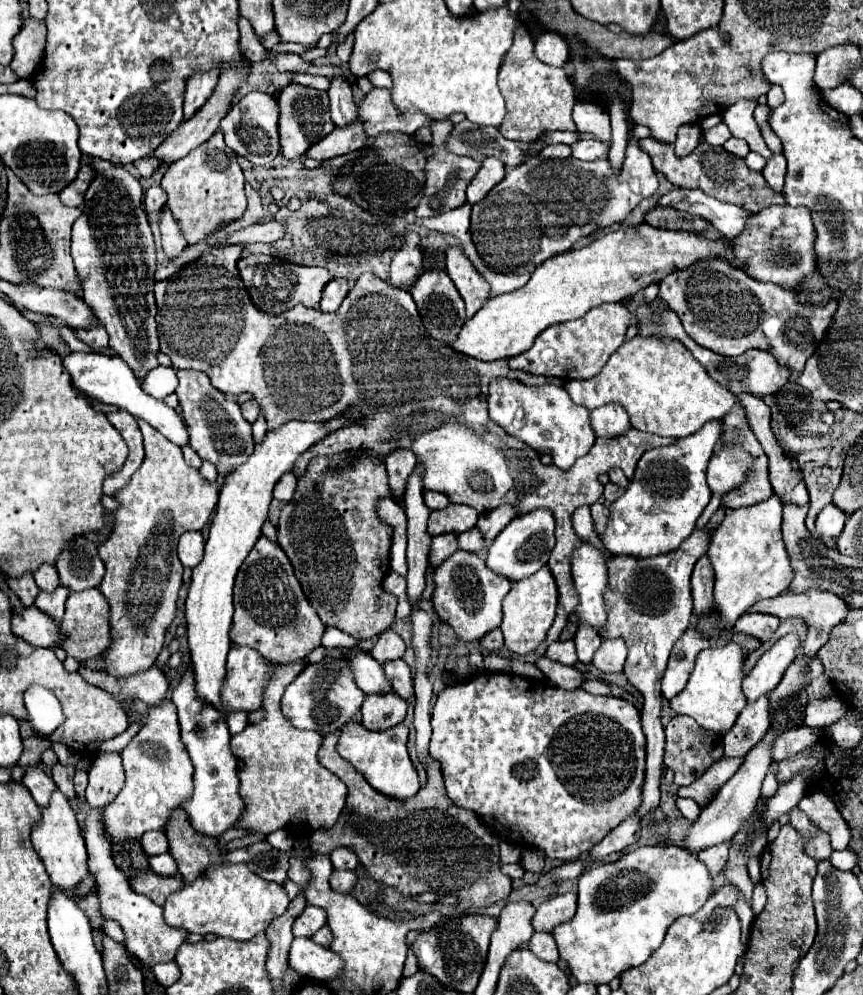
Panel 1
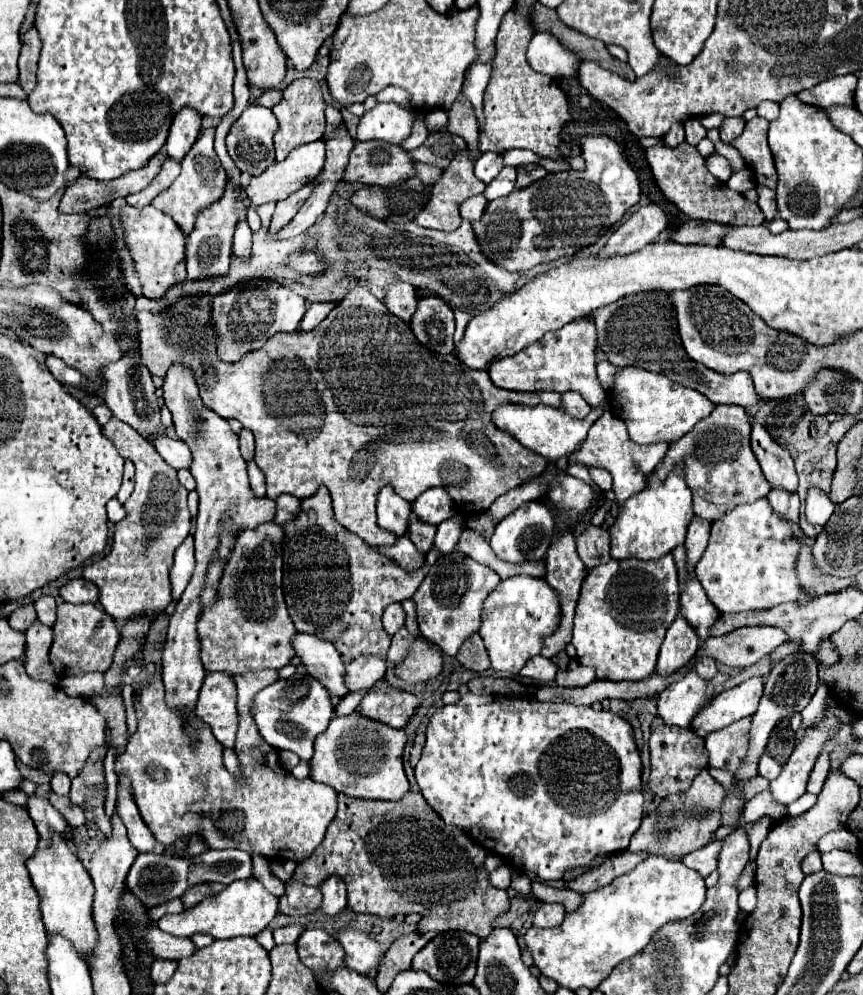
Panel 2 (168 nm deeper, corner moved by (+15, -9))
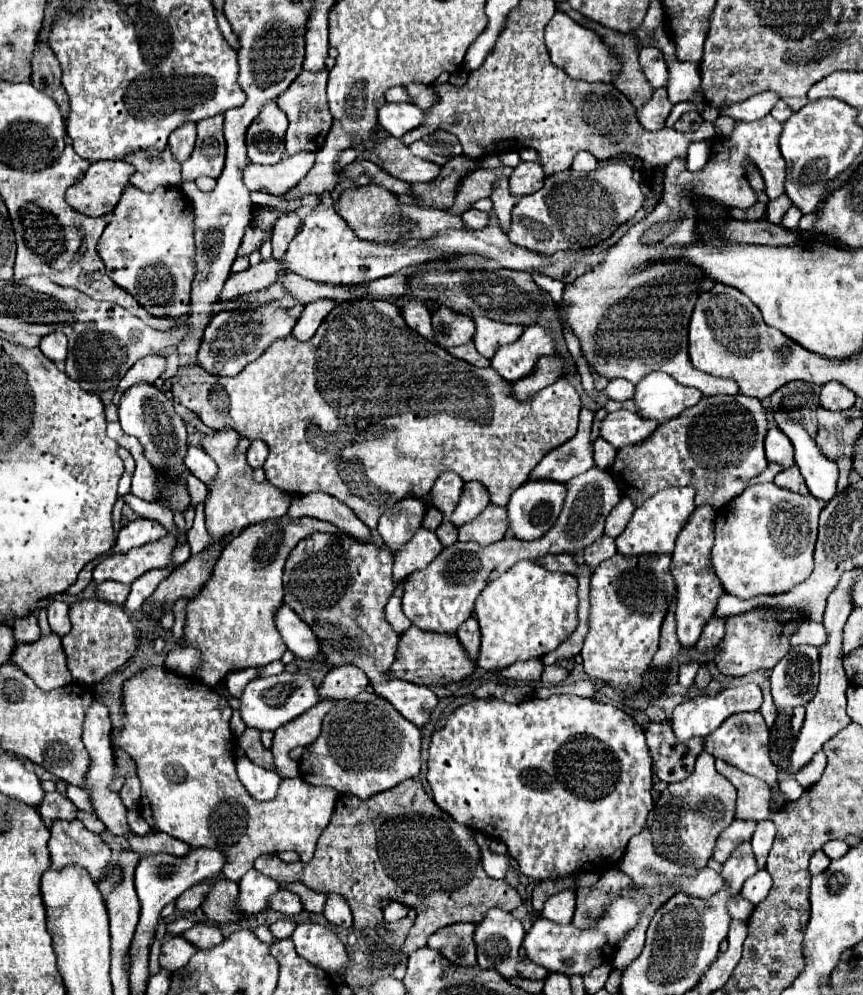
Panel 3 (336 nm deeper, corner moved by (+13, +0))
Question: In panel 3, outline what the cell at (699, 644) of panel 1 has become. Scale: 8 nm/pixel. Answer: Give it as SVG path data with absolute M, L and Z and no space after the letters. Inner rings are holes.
M696 507L690 515L690 521L682 527L682 533L676 539L676 551L672 553L672 577L678 589L678 639L682 645L694 647L700 639L704 625L714 617L714 609L718 605L718 597L724 593L722 583L718 581L714 567L710 565L710 549L714 545L714 517L716 511L706 507Z

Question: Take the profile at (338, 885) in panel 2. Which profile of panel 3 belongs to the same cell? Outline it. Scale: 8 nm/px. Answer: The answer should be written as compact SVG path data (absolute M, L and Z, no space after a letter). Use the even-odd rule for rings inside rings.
M334 893L328 895L328 903L326 903L326 909L324 909L324 917L328 919L328 923L332 923L336 927L344 927L344 929L350 929L352 927L350 907L344 901L344 897L340 897L340 895L334 895Z

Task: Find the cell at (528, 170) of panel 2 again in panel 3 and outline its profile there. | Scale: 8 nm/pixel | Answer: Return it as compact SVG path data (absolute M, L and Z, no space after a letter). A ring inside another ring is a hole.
M522 161L518 167L514 167L514 173L510 177L510 195L524 197L530 193L536 193L542 187L544 173L538 163L526 163Z

